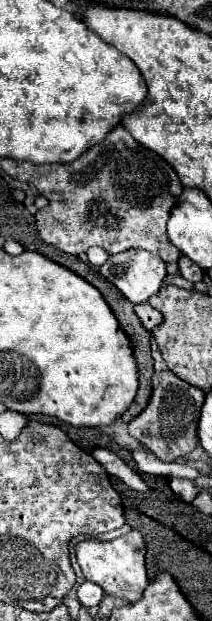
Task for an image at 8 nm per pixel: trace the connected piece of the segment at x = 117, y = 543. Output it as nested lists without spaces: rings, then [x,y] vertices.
[[[132,530],[116,540],[100,542],[100,540],[84,540],[76,544],[76,558],[82,568],[86,580],[100,584],[102,590],[110,596],[124,598],[128,602],[136,602],[142,598],[142,590],[148,586],[146,572],[146,542],[138,530]]]

